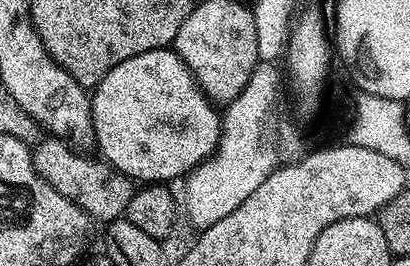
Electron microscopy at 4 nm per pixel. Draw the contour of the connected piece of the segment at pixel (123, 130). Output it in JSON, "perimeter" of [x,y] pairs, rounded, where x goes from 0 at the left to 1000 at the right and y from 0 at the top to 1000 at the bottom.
{"perimeter":[[[424,180],[354,192],[344,207],[324,207],[324,222],[305,222],[305,237],[285,237],[285,252],[276,252],[276,267],[266,267],[266,282],[249,289],[239,320],[229,323],[220,372],[222,444],[232,481],[232,545],[237,560],[244,560],[239,571],[246,579],[249,602],[268,613],[278,635],[290,635],[307,665],[320,669],[332,688],[420,688],[417,680],[432,677],[434,665],[437,677],[454,669],[468,635],[480,632],[483,620],[505,602],[534,549],[534,511],[544,492],[537,414],[527,406],[515,368],[498,350],[495,331],[476,305],[466,256],[441,226]]]}

